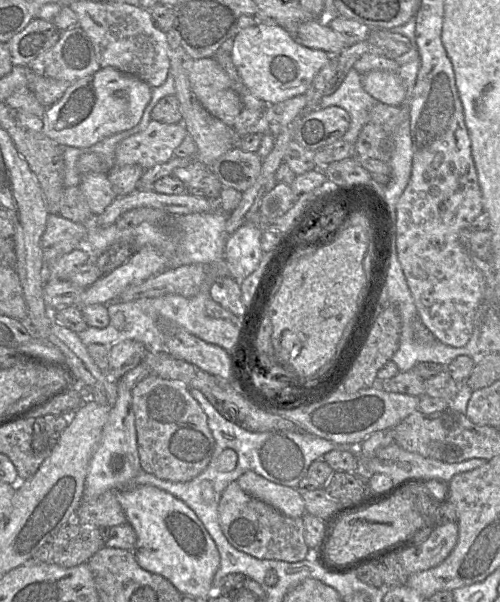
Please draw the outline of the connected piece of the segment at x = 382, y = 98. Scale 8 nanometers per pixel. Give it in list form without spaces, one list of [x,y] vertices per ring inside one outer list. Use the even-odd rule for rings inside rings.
[[[373,70],[361,75],[363,89],[381,103],[398,106],[406,100],[406,89],[398,73]]]

